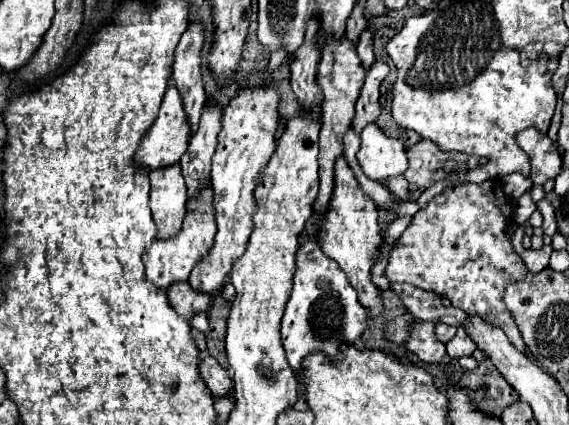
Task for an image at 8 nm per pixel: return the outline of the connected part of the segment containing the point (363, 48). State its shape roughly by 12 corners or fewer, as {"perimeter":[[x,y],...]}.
{"perimeter":[[372,31],[360,33],[358,57],[368,69],[374,61]]}

